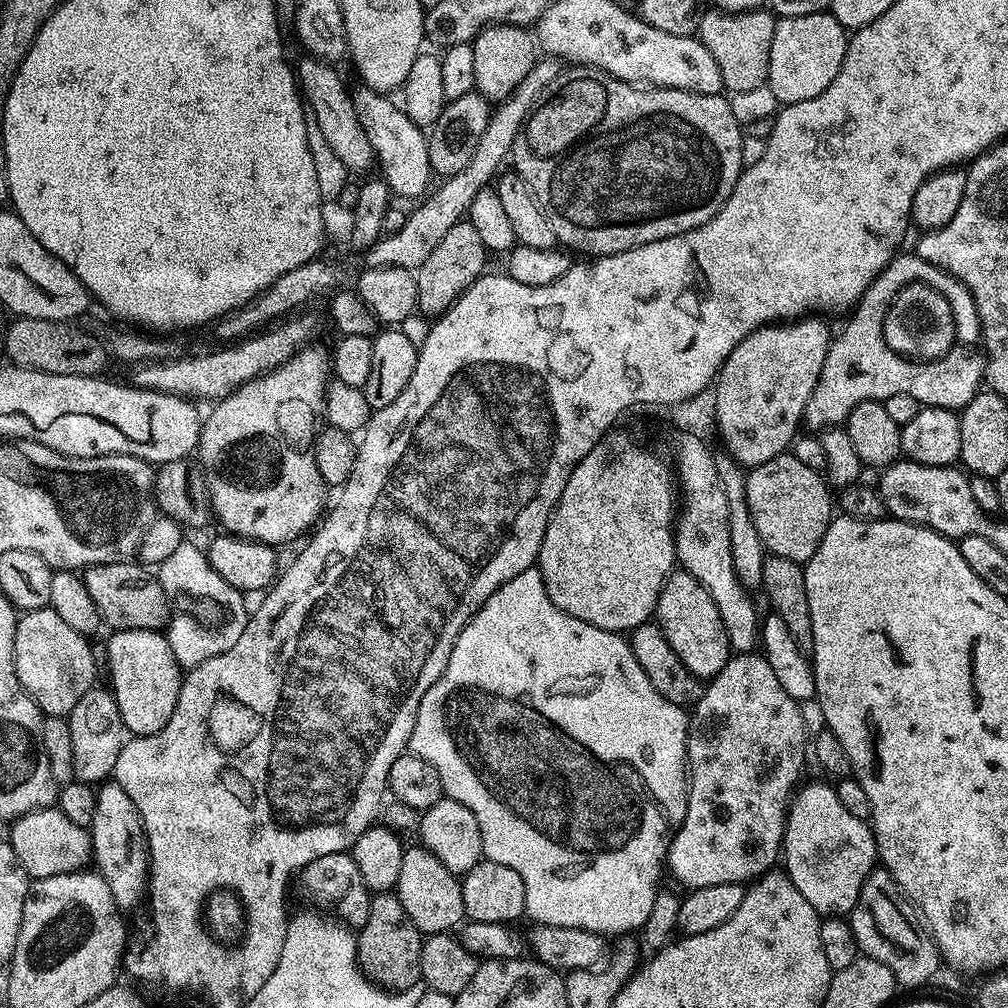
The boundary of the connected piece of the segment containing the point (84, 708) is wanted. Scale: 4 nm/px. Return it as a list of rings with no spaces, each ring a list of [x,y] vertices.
[[[94,686],[78,698],[78,706],[68,713],[66,719],[70,726],[70,736],[74,741],[74,777],[84,784],[93,786],[107,781],[114,770],[114,762],[118,762],[118,754],[122,754],[122,746],[130,738],[126,722],[122,722],[122,710],[118,710],[118,702],[107,687]]]

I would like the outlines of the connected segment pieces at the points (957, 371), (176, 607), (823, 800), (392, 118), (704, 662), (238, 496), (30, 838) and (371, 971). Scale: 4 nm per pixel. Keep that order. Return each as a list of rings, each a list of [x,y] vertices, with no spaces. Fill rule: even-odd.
[[[909,254],[909,256],[897,255],[885,266],[880,277],[866,289],[851,316],[852,321],[837,336],[835,333],[831,337],[826,350],[826,362],[822,362],[822,374],[818,374],[818,382],[806,402],[803,419],[805,425],[809,424],[810,427],[816,428],[815,430],[835,428],[847,421],[850,410],[854,410],[854,406],[871,400],[882,402],[886,398],[890,398],[890,394],[910,394],[910,398],[918,398],[921,406],[929,408],[962,410],[975,398],[976,393],[981,391],[984,378],[984,360],[977,349],[975,352],[968,345],[977,343],[980,331],[980,319],[976,314],[972,296],[968,293],[964,284],[955,280],[949,272],[935,268],[930,261],[923,260],[915,254]],[[910,279],[928,280],[929,283],[939,285],[943,292],[948,293],[950,320],[954,325],[954,340],[960,343],[956,345],[953,343],[947,349],[949,352],[945,351],[941,355],[940,361],[936,364],[928,364],[928,368],[916,368],[916,364],[904,364],[904,360],[896,360],[896,356],[892,356],[892,348],[884,348],[884,340],[880,340],[880,316],[884,316],[884,308],[888,308],[888,296],[892,296],[893,292],[896,292],[898,284],[904,284],[904,281]]]
[[[182,542],[170,558],[158,565],[158,575],[162,587],[174,594],[166,635],[181,669],[195,668],[197,664],[206,662],[206,658],[214,658],[216,653],[230,650],[232,641],[242,638],[242,630],[246,630],[250,615],[249,609],[244,609],[245,593],[230,586],[230,582],[210,578],[210,574],[195,560],[188,543]]]
[[[831,783],[806,784],[799,789],[788,809],[782,868],[821,918],[844,918],[854,910],[866,878],[877,867],[876,840],[871,827],[854,818],[854,814],[838,802],[838,794]]]
[[[371,90],[357,91],[354,96],[354,110],[359,118],[361,126],[366,130],[366,138],[370,138],[373,148],[376,149],[378,157],[378,168],[381,168],[382,178],[388,183],[393,193],[400,194],[400,191],[420,192],[428,184],[428,179],[433,179],[434,173],[428,157],[428,141],[425,129],[419,128],[404,113],[403,107],[391,104],[387,95]]]
[[[673,571],[662,586],[660,597],[654,613],[655,623],[666,634],[666,642],[682,658],[686,670],[701,678],[717,676],[726,666],[730,655],[730,645],[726,638],[726,626],[722,626],[722,614],[718,614],[718,606],[714,606],[714,598],[689,572]]]
[[[305,346],[299,349],[295,356],[291,356],[285,364],[278,366],[273,372],[266,372],[263,376],[257,376],[256,379],[251,380],[250,383],[243,384],[241,388],[237,388],[235,392],[229,394],[225,400],[215,401],[211,405],[212,413],[206,416],[206,421],[203,423],[200,431],[198,457],[200,456],[200,464],[204,467],[202,479],[208,489],[210,508],[216,511],[217,518],[228,527],[225,529],[237,538],[261,540],[263,544],[281,546],[280,544],[286,543],[287,540],[298,539],[312,523],[313,527],[325,515],[324,499],[327,498],[330,488],[324,483],[322,474],[318,470],[316,438],[322,431],[322,421],[326,416],[326,393],[330,388],[330,352],[327,347],[325,349],[312,347]]]
[[[59,807],[39,808],[36,812],[19,817],[11,828],[10,843],[16,860],[32,880],[50,878],[54,874],[79,872],[89,867],[92,860],[92,837],[89,829],[70,822],[70,818],[66,818]]]
[[[382,892],[372,896],[370,918],[366,918],[366,926],[358,929],[355,938],[356,962],[373,984],[399,994],[410,986],[421,983],[420,959],[424,940],[414,922],[410,922],[406,910],[402,910],[402,902],[395,894]]]

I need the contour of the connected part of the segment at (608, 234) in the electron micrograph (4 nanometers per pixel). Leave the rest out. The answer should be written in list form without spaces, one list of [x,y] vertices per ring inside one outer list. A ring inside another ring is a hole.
[[[572,66],[564,71],[552,79],[550,86],[546,86],[540,99],[532,105],[531,114],[524,121],[524,127],[520,129],[519,134],[516,135],[510,164],[514,171],[530,186],[530,190],[534,190],[536,197],[540,199],[544,213],[550,218],[550,226],[554,226],[557,241],[565,249],[571,250],[573,253],[575,253],[574,251],[585,252],[588,255],[585,257],[588,258],[613,256],[643,244],[658,242],[662,238],[670,238],[683,232],[689,232],[692,228],[710,222],[710,218],[714,218],[718,214],[718,210],[726,202],[726,198],[730,198],[741,171],[745,167],[742,158],[742,142],[745,133],[742,131],[742,125],[734,116],[727,95],[707,96],[677,88],[637,86],[614,78],[605,72],[600,72],[597,68]]]

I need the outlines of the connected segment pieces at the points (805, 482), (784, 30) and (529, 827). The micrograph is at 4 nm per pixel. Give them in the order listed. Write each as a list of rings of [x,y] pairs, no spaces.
[[[792,455],[775,456],[770,462],[762,462],[762,466],[745,475],[744,485],[750,518],[754,518],[758,538],[765,549],[771,555],[790,558],[803,566],[814,550],[818,550],[822,534],[826,534],[834,519],[834,496],[827,479],[817,469],[816,473],[806,461]]]
[[[828,10],[777,19],[774,46],[770,46],[767,83],[777,105],[810,102],[810,98],[818,98],[818,94],[822,94],[822,90],[826,90],[826,86],[838,78],[838,70],[842,70],[842,62],[846,58],[849,39],[849,33]]]
[[[533,566],[522,570],[522,574],[510,578],[510,582],[506,582],[498,591],[490,594],[488,601],[468,619],[468,624],[460,631],[458,638],[454,642],[454,650],[450,654],[446,670],[438,678],[438,682],[434,682],[434,686],[430,686],[430,690],[426,690],[426,694],[418,706],[418,714],[414,722],[414,730],[408,739],[407,751],[412,752],[418,758],[426,758],[426,762],[430,762],[430,766],[434,766],[434,770],[438,770],[438,778],[444,787],[444,796],[454,802],[462,802],[462,806],[466,806],[466,810],[470,810],[470,814],[474,814],[474,818],[478,818],[478,830],[482,830],[484,856],[502,866],[510,866],[510,870],[518,870],[518,878],[522,878],[522,886],[526,886],[526,906],[524,911],[529,917],[533,916],[531,919],[535,923],[581,928],[586,932],[595,932],[597,936],[605,938],[616,936],[615,938],[620,938],[625,934],[632,934],[635,928],[636,931],[643,929],[646,918],[650,918],[650,910],[654,907],[654,898],[661,887],[660,867],[662,869],[665,867],[668,848],[672,845],[672,837],[676,835],[688,809],[688,781],[690,779],[688,774],[689,719],[689,713],[681,705],[662,698],[662,694],[658,694],[658,690],[654,690],[654,686],[650,686],[650,678],[646,678],[645,672],[642,671],[642,666],[638,666],[638,658],[634,658],[631,643],[621,633],[607,632],[598,626],[590,626],[590,622],[582,622],[582,618],[574,618],[570,614],[558,610],[558,606],[554,606],[554,602],[546,590],[539,567]]]

